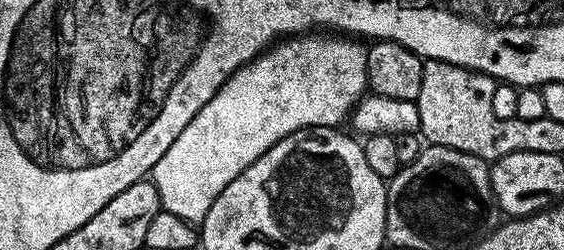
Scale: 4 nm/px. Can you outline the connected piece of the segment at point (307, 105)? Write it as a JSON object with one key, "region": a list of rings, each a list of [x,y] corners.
{"region":[[[310,32],[304,36],[290,36],[284,40],[278,41],[276,44],[270,46],[269,49],[264,50],[263,53],[258,54],[252,62],[238,68],[238,70],[221,85],[219,92],[215,92],[215,96],[211,96],[211,100],[207,100],[207,104],[203,104],[203,108],[199,108],[199,112],[193,117],[191,124],[187,124],[187,128],[183,128],[183,132],[179,132],[175,144],[171,144],[171,148],[167,148],[167,152],[163,152],[161,159],[153,165],[151,181],[157,185],[162,210],[171,212],[175,216],[179,216],[188,222],[199,224],[207,216],[211,204],[215,204],[219,192],[223,192],[223,188],[227,188],[227,184],[231,184],[231,180],[235,180],[247,167],[251,164],[255,164],[255,160],[259,160],[259,156],[263,156],[276,142],[283,140],[287,136],[291,136],[291,132],[306,130],[308,126],[340,127],[342,125],[341,121],[343,121],[344,118],[346,121],[346,119],[352,115],[357,103],[365,97],[368,85],[367,50],[360,41],[354,40],[352,37],[326,36],[321,32]]]}

